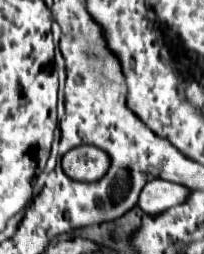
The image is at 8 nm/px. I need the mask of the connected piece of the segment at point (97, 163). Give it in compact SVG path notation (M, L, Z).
M77 146L63 156L63 170L79 182L95 182L109 170L109 156L97 146Z

